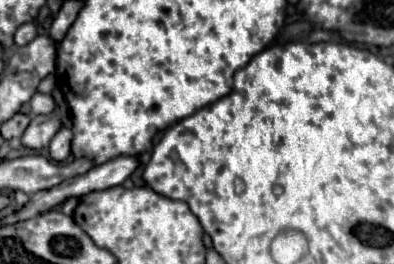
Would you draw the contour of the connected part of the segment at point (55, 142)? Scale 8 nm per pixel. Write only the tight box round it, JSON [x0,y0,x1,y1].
[50,128,72,162]

